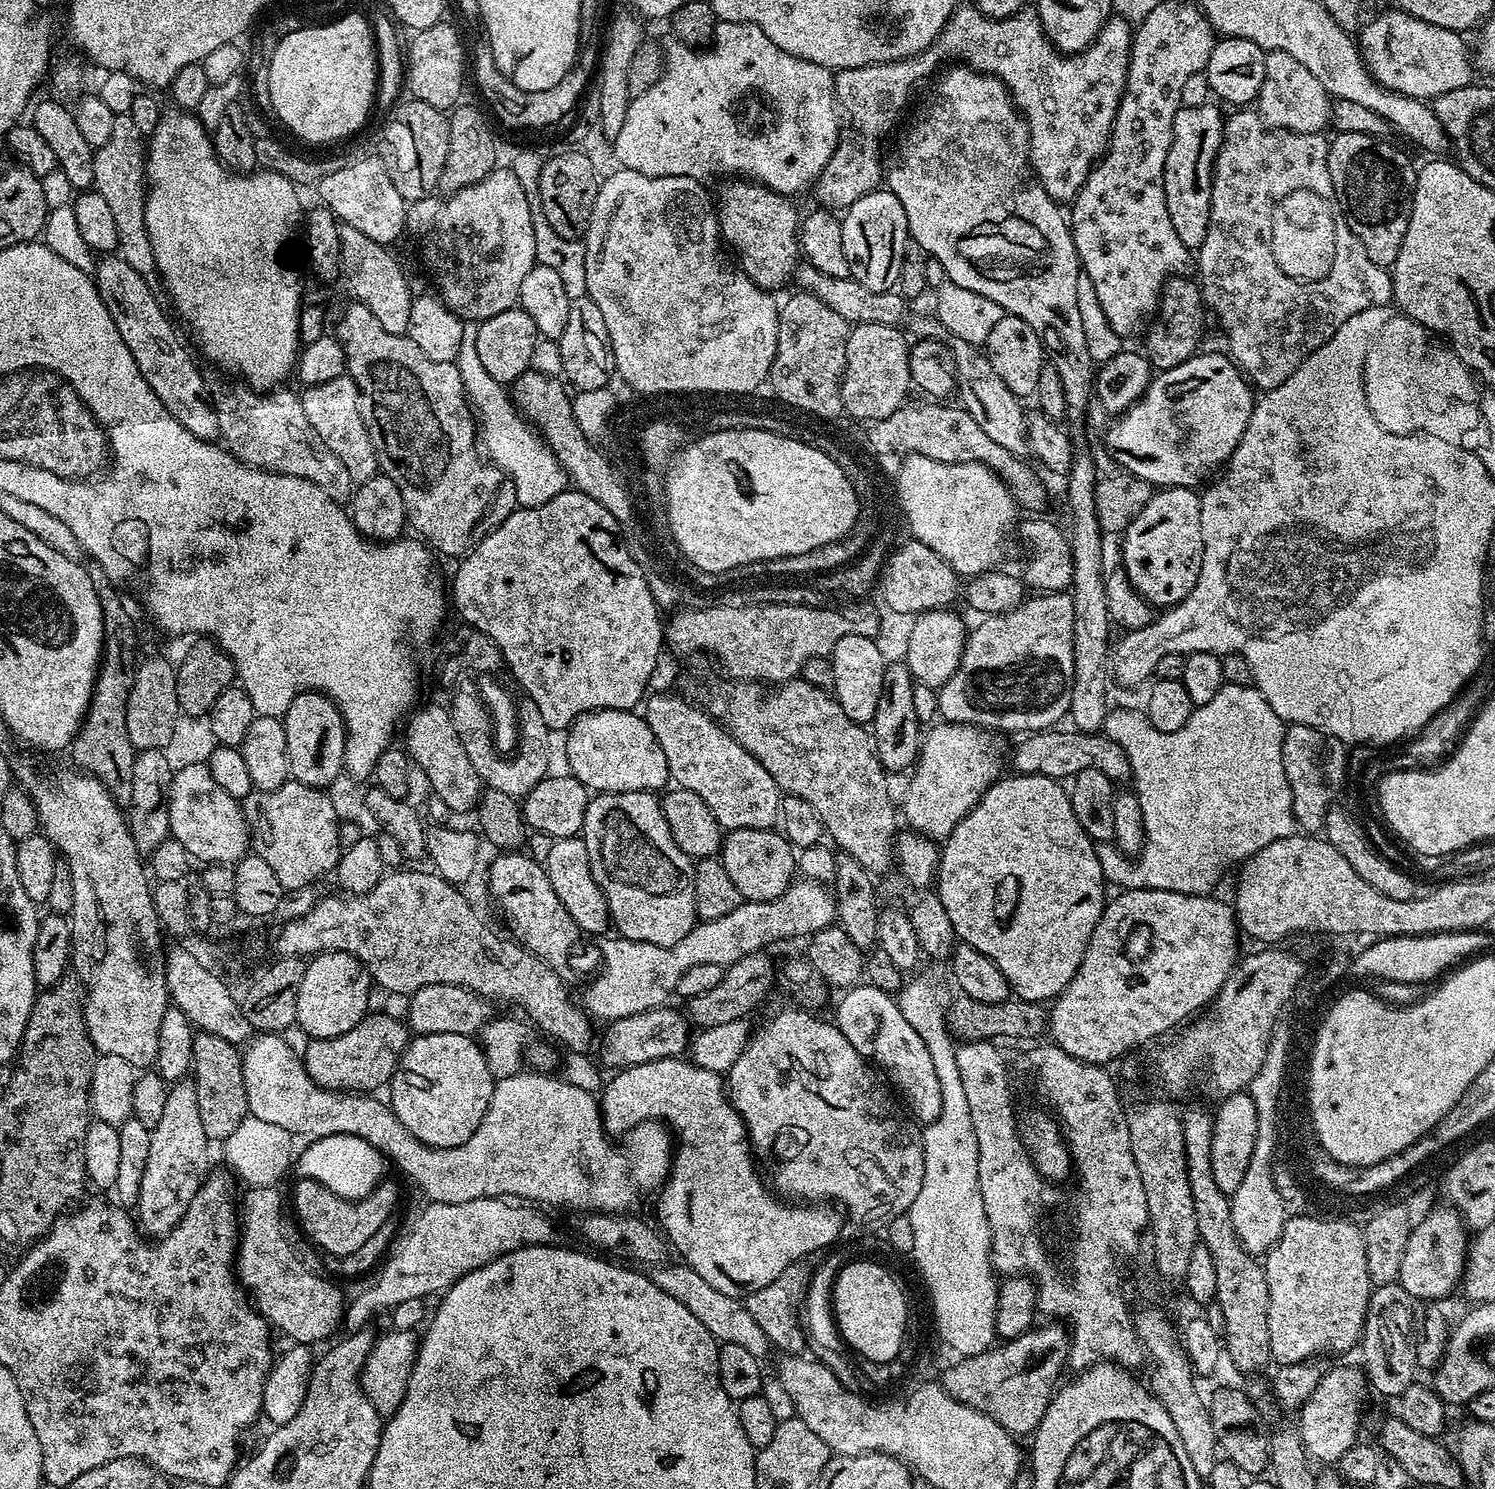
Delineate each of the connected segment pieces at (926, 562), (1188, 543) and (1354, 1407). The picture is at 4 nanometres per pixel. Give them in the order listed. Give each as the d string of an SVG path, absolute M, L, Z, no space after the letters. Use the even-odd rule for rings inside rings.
M908 538L905 544L899 544L887 553L878 581L878 592L884 595L885 606L908 618L915 618L921 612L951 609L956 596L958 600L962 592L962 580L958 573L921 540Z
M1165 488L1150 498L1140 514L1122 533L1122 570L1132 589L1160 610L1182 602L1198 582L1202 566L1202 514L1200 496L1190 488Z
M1340 1364L1337 1368L1329 1367L1325 1371L1318 1386L1314 1386L1314 1394L1310 1394L1310 1398L1306 1398L1306 1402L1298 1410L1300 1441L1304 1443L1304 1451L1313 1461L1321 1460L1322 1463L1328 1464L1324 1466L1335 1465L1351 1447L1358 1443L1356 1427L1360 1424L1360 1415L1364 1412L1364 1399L1367 1398L1368 1392L1370 1393L1370 1385L1363 1367L1356 1365L1355 1368L1352 1364Z

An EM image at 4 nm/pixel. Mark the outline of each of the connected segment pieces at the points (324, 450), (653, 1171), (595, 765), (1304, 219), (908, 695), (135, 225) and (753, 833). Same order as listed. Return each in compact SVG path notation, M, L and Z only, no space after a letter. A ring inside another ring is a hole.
M232 378L224 379L228 380L213 379L210 387L218 414L220 436L232 455L243 464L252 464L265 472L306 478L306 482L322 486L331 500L351 501L354 482L350 478L350 470L346 470L342 458L338 458L338 454L331 452L326 442L318 438L314 426L310 426L310 418L306 418L306 410L302 410L297 393L280 392L284 390L260 391Z
M266 1032L263 1034L253 1035L248 1041L242 1052L242 1074L246 1082L246 1102L248 1110L254 1118L262 1118L262 1122L270 1122L270 1126L282 1126L282 1130L292 1133L293 1137L308 1136L306 1138L317 1138L321 1136L348 1135L357 1136L364 1139L381 1152L385 1161L389 1165L397 1164L422 1191L428 1195L427 1199L434 1204L442 1202L474 1202L474 1198L490 1198L498 1196L501 1198L515 1198L520 1202L531 1202L536 1206L547 1206L552 1208L584 1208L588 1212L614 1212L617 1214L627 1213L640 1199L643 1198L644 1192L655 1193L657 1189L663 1185L668 1179L672 1171L672 1158L674 1155L674 1136L671 1131L661 1121L644 1120L638 1126L634 1126L623 1137L624 1148L620 1144L616 1144L612 1148L609 1133L604 1127L604 1117L601 1113L597 1097L593 1093L582 1090L578 1086L574 1086L563 1078L550 1076L540 1070L521 1070L515 1072L510 1078L502 1078L495 1081L492 1089L492 1101L486 1110L486 1114L482 1118L482 1122L478 1126L478 1130L474 1130L474 1134L470 1134L470 1138L466 1142L462 1142L462 1146L454 1146L453 1148L435 1148L429 1144L423 1144L418 1138L414 1138L414 1134L410 1134L410 1130L406 1130L406 1126L402 1126L402 1122L398 1122L398 1118L392 1112L391 1107L387 1103L384 1104L379 1100L379 1095L365 1094L362 1092L341 1092L339 1090L329 1090L319 1088L310 1078L310 1074L304 1068L304 1062L299 1051L296 1052L290 1045L284 1041L283 1035L275 1032Z
M599 708L597 712L587 712L572 723L566 736L568 741L564 744L564 752L568 755L567 771L593 793L659 793L669 783L666 754L662 754L662 746L658 746L654 730L650 730L643 715L635 711Z
M1236 110L1231 117L1230 115L1224 121L1224 141L1220 144L1220 149L1216 155L1216 164L1212 168L1212 197L1210 198L1210 226L1206 230L1206 242L1202 242L1202 246L1198 249L1200 256L1200 276L1198 275L1198 283L1200 292L1204 295L1204 303L1216 316L1220 316L1220 324L1228 331L1228 348L1236 367L1245 373L1253 385L1257 389L1269 392L1274 390L1274 386L1282 386L1282 382L1286 382L1286 378L1290 378L1290 374L1294 374L1294 370L1298 370L1298 366L1310 354L1314 354L1314 350L1318 350L1329 340L1338 330L1338 326L1342 326L1342 322L1346 322L1346 318L1354 318L1354 314L1362 314L1362 310L1370 310L1370 306L1382 306L1388 304L1393 299L1392 294L1392 278L1387 268L1379 268L1370 258L1370 254L1366 254L1366 246L1362 246L1362 242L1358 242L1358 238L1354 234L1354 230L1350 230L1350 226L1344 220L1344 213L1340 206L1340 201L1334 190L1334 182L1330 182L1330 170L1328 169L1328 146L1329 141L1323 140L1325 137L1318 132L1287 132L1281 128L1265 128L1264 121L1260 119L1260 113L1255 110ZM1270 232L1278 232L1278 236L1286 236L1288 238L1302 238L1306 242L1302 244L1312 244L1312 252L1316 254L1316 258L1312 260L1312 274L1314 276L1322 276L1324 272L1330 274L1330 284L1334 284L1334 288L1340 288L1340 300L1336 302L1336 310L1326 310L1326 314L1322 314L1322 318L1318 316L1318 320L1312 320L1312 310L1276 310L1278 300L1272 298L1268 292L1260 292L1266 290L1266 284L1262 280L1256 278L1256 264L1262 264L1262 236L1270 236ZM1318 242L1332 242L1332 252L1330 252L1330 262L1328 262L1328 270L1318 272Z
M904 662L889 663L882 678L882 698L878 698L878 710L870 725L876 742L876 753L880 765L889 774L907 773L915 765L922 743L922 725L914 711L914 679ZM921 731L921 732L920 732Z
M127 114L112 117L110 138L94 151L94 191L102 194L110 205L114 223L118 225L118 254L138 274L152 278L157 275L154 250L146 230L144 198L146 195L146 137L134 126L134 118Z
M771 828L728 832L718 858L726 866L726 874L730 874L734 886L738 886L738 894L745 901L766 902L778 898L798 876L798 856L792 844Z

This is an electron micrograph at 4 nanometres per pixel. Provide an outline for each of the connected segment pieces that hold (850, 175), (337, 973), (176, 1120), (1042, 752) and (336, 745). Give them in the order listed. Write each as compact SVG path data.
M961 3L938 34L938 38L934 38L930 47L918 55L885 64L846 68L835 73L836 98L842 103L843 115L852 119L852 129L849 132L847 129L836 143L830 162L826 162L819 180L814 185L814 193L816 192L817 198L824 203L821 205L825 209L846 210L851 204L858 202L858 198L877 191L886 176L884 139L887 138L888 131L895 126L900 111L907 106L912 91L923 80L931 81L949 62L959 62L974 71L993 76L1008 88L1017 110L1028 124L1028 162L1036 179L1043 184L1046 194L1050 194L1052 200L1071 202L1082 190L1096 161L1103 157L1108 140L1112 137L1112 123L1128 77L1128 59L1132 53L1133 35L1133 25L1121 16L1113 15L1089 48L1065 54L1048 41L1048 35L1045 34L1035 11L1015 12L1013 16L995 20L981 12L975 3Z
M321 952L306 963L306 974L302 974L302 987L298 989L298 1014L296 1024L305 1032L305 1037L314 1040L329 1040L346 1034L369 1011L368 991L374 988L364 965L349 952Z
M191 1079L177 1080L169 1087L162 1119L150 1131L150 1158L146 1158L146 1174L142 1174L142 1190L134 1205L134 1216L149 1237L159 1238L175 1228L184 1217L190 1202L194 1202L198 1190L210 1174L210 1141L206 1130L202 1130L198 1090Z
M1045 730L1025 735L1024 740L1016 749L1011 749L1010 764L1022 776L1048 776L1052 780L1061 782L1076 776L1082 770L1102 770L1106 778L1115 781L1119 776L1131 777L1132 768L1128 765L1126 750L1118 746L1109 736L1093 734L1091 732L1056 732L1060 730Z
M303 692L294 698L294 702L290 702L282 719L286 730L286 754L290 758L289 777L311 788L331 789L331 784L344 772L345 730L340 707L334 703L332 697L323 692Z

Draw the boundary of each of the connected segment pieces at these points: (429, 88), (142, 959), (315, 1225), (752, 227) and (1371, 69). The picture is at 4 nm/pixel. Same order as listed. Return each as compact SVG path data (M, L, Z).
M441 22L439 24L435 24L434 26L430 26L429 28L422 28L419 29L415 33L416 36L413 38L412 41L407 41L406 44L406 92L411 99L414 100L421 100L422 102L426 102L426 106L434 106L435 108L441 109L441 110L451 110L457 105L461 103L462 97L460 97L460 91L464 88L464 52L466 56L466 44L464 46L463 42L460 41L460 32L458 29L455 28L454 25L448 24L449 22Z
M30 765L15 769L19 787L31 796L40 815L43 835L56 845L56 851L69 864L74 886L74 902L70 913L72 942L88 944L88 980L84 997L86 1030L94 1042L97 1053L126 1058L137 1070L148 1070L155 1065L158 1054L158 1030L162 1026L162 1014L170 1006L166 982L165 933L154 910L152 888L142 854L136 848L132 832L128 828L126 812L111 796L98 778L86 772L71 770L61 776L39 776Z
M390 1178L379 1183L368 1196L360 1199L340 1197L314 1180L297 1179L295 1183L296 1189L292 1192L292 1200L290 1196L290 1204L291 1207L292 1204L296 1207L295 1219L298 1221L299 1231L321 1253L324 1251L328 1256L354 1254L354 1250L362 1247L382 1227L382 1222L393 1219L392 1211L400 1200L400 1192Z
M732 178L727 181L728 184L720 192L720 200L718 196L718 215L720 217L720 234L723 240L723 243L727 245L729 249L734 253L736 251L735 259L738 261L739 267L752 281L757 284L758 287L765 290L777 290L784 283L791 281L793 279L794 273L798 267L798 261L801 259L802 253L800 250L800 222L802 219L801 213L796 213L796 208L791 204L789 197L782 192L775 192L773 188L766 187L765 184L757 184L747 178Z
M1399 10L1380 12L1366 24L1359 29L1360 55L1368 73L1386 90L1431 102L1442 94L1450 94L1450 90L1473 83L1474 60L1461 33L1422 22Z

